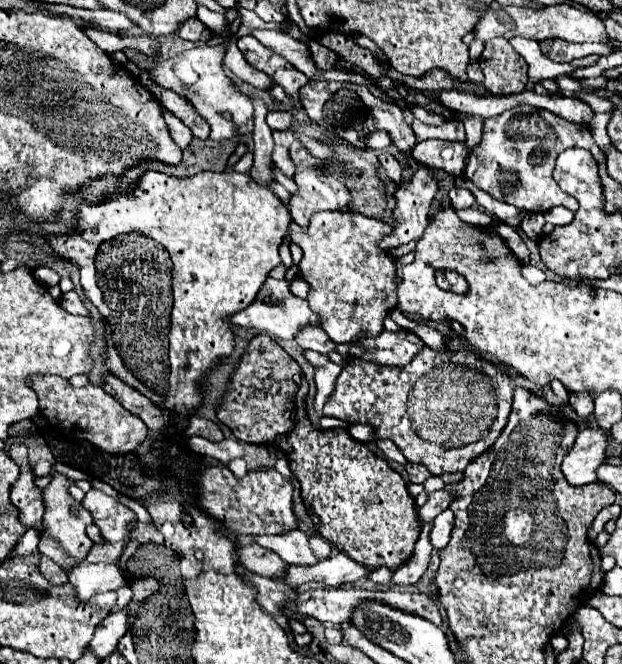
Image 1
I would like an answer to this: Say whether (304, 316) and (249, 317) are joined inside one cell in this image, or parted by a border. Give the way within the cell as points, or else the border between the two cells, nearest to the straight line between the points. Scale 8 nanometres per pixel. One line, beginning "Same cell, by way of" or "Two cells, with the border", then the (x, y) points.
Same cell, by way of (276, 320)

